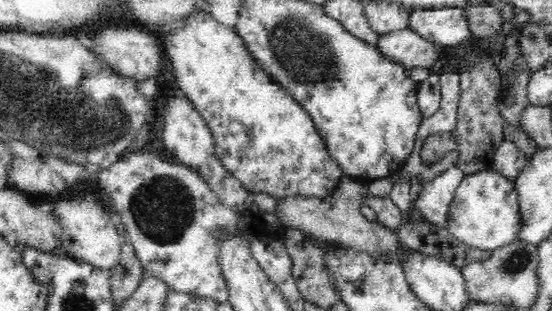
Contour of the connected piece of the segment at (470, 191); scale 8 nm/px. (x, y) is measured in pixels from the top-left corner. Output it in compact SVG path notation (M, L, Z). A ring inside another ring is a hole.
M493 167L466 175L462 184L456 188L447 209L445 225L450 235L463 244L486 251L494 251L512 243L519 228L514 187L515 184L499 175Z

